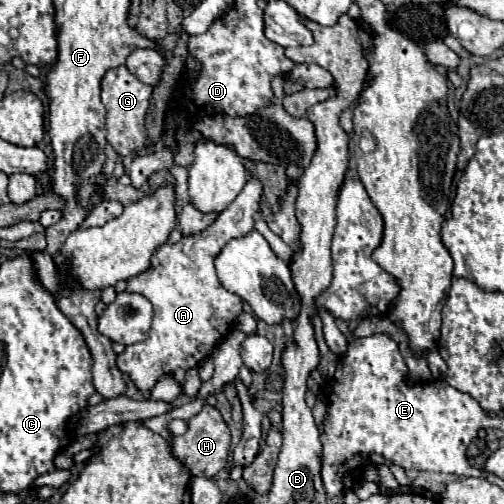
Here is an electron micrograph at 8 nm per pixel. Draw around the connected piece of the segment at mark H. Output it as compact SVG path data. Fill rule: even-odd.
M204 405L198 415L188 419L188 431L184 435L172 435L170 439L170 451L176 459L180 459L192 475L204 475L204 477L214 477L228 459L228 449L230 449L230 429L224 423L222 415L218 413L216 407Z

